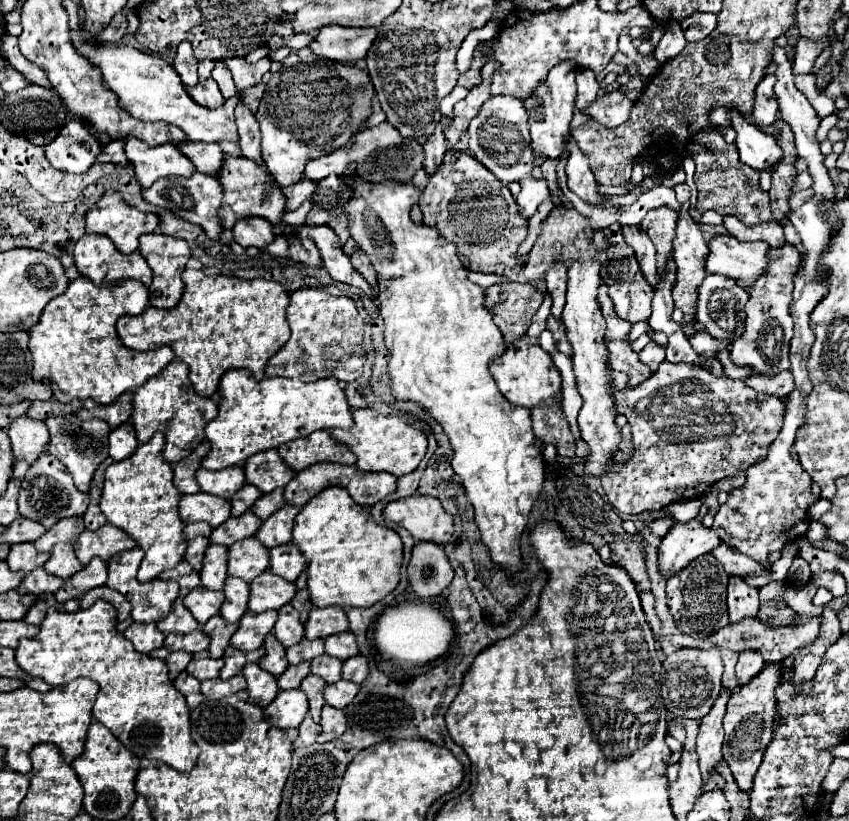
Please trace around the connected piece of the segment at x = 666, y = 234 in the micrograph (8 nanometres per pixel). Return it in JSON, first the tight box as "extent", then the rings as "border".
{"extent":[639,206,677,278],"border":[[[667,206],[651,210],[647,216],[641,220],[639,228],[647,232],[651,242],[657,248],[657,272],[661,278],[665,278],[667,272],[667,260],[673,258],[673,238],[675,238],[675,228],[677,228],[677,212]]]}

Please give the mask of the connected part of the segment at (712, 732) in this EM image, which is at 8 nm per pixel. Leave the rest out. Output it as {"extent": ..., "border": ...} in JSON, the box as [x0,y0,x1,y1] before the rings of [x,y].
{"extent":[697,690,729,782],"border":[[[723,690],[713,704],[713,710],[701,720],[699,734],[697,734],[697,754],[699,754],[699,770],[703,782],[709,782],[711,774],[715,772],[719,760],[723,758],[723,714],[725,704],[729,700],[729,692]]]}

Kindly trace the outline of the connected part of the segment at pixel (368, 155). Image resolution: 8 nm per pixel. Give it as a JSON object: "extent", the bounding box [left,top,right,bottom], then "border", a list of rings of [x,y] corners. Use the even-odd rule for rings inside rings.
{"extent":[305,122,423,182],"border":[[[383,122],[375,128],[367,128],[355,134],[345,146],[333,150],[331,154],[311,160],[305,166],[305,178],[313,182],[321,182],[331,174],[341,176],[349,164],[357,164],[357,176],[365,180],[379,182],[383,178],[389,178],[393,182],[409,182],[413,174],[423,168],[423,148],[417,142],[405,142],[405,138],[401,138],[401,134],[393,130],[393,126]]]}

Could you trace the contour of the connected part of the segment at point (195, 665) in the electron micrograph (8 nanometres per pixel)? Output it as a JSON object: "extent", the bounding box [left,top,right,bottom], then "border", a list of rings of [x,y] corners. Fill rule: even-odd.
{"extent":[187,650,223,680],"border":[[[207,650],[193,654],[193,660],[187,666],[187,672],[193,674],[197,680],[207,680],[207,678],[217,678],[219,670],[223,668],[223,660],[213,660]]]}

